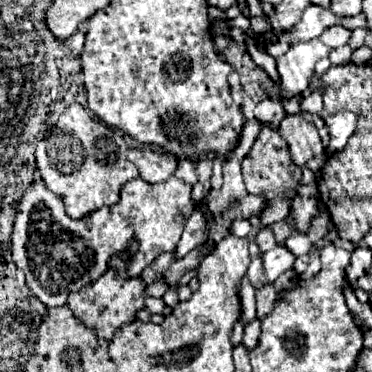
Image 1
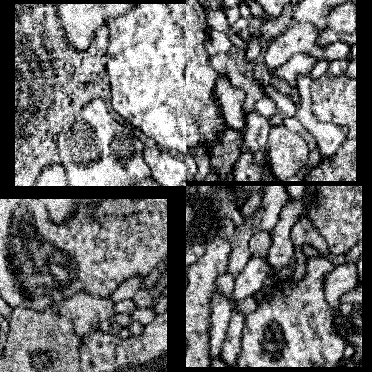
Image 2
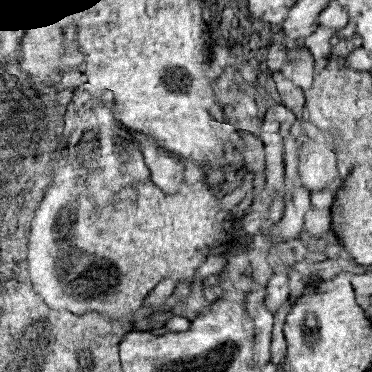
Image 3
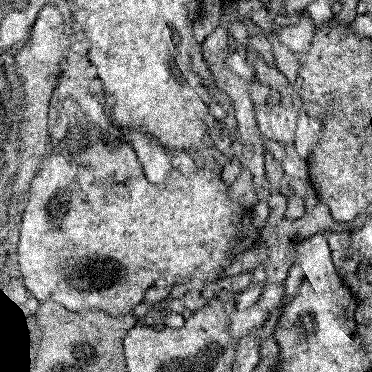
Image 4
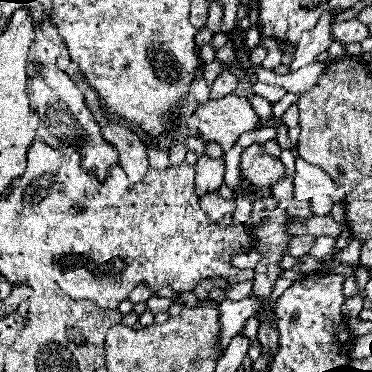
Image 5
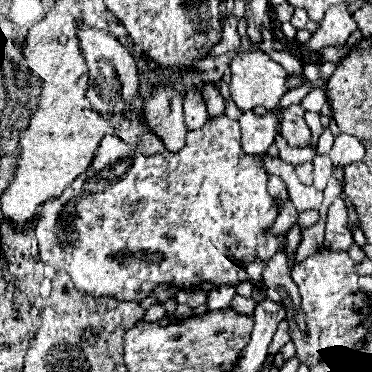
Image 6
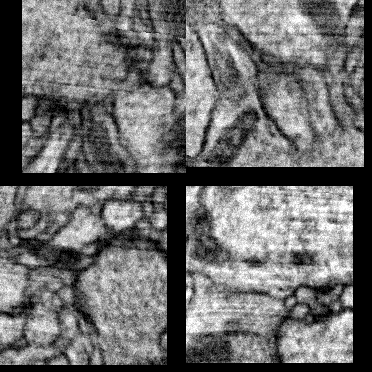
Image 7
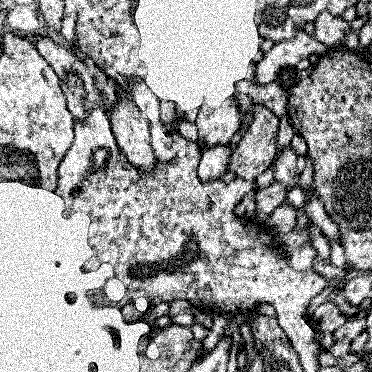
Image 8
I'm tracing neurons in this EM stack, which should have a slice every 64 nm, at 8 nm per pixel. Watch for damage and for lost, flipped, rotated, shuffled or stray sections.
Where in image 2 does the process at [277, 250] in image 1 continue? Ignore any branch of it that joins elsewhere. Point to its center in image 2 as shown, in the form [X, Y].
[247, 284]

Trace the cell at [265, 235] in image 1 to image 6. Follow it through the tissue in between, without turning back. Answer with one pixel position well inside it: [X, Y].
[308, 219]

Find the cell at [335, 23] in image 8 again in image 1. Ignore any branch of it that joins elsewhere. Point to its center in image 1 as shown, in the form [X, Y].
[347, 0]

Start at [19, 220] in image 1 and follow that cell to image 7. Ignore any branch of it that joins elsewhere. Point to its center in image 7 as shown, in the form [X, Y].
[288, 225]

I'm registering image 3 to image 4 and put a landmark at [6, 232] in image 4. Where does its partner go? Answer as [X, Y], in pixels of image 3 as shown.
[14, 240]

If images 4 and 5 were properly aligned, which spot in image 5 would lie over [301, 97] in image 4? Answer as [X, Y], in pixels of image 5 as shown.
[300, 142]

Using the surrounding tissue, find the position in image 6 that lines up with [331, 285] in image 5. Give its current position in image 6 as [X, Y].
[340, 261]

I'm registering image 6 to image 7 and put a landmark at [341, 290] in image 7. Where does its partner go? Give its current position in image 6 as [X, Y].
[209, 290]

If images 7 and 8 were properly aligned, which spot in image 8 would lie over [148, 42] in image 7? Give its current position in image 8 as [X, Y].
[289, 224]

